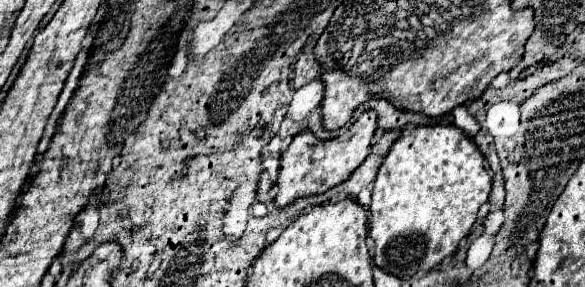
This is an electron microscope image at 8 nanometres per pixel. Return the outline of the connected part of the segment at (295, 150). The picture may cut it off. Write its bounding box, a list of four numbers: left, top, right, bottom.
[275,110,377,208]

